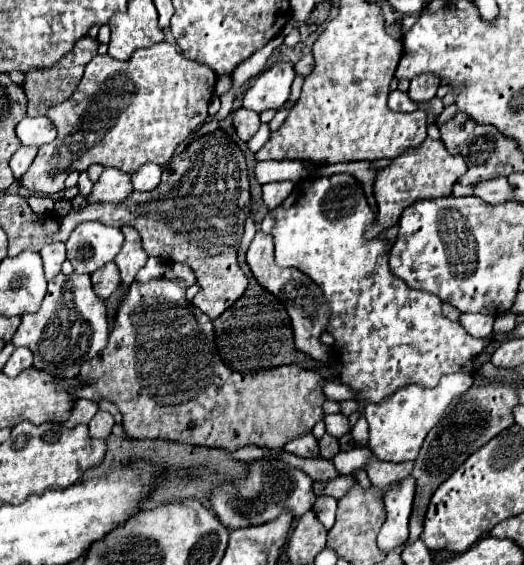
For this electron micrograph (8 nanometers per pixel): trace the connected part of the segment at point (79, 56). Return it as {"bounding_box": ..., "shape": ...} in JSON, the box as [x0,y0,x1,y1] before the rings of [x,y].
{"bounding_box":[23,36,99,116],"shape":[[[85,36],[85,38],[81,38],[81,42],[77,42],[77,46],[73,46],[73,50],[65,58],[61,58],[61,62],[57,62],[57,66],[49,68],[49,70],[29,70],[25,76],[25,82],[23,82],[23,90],[29,100],[27,114],[41,116],[47,112],[47,106],[53,106],[57,102],[65,102],[75,92],[75,88],[85,72],[85,66],[95,58],[97,46],[99,46],[97,40]]]}

